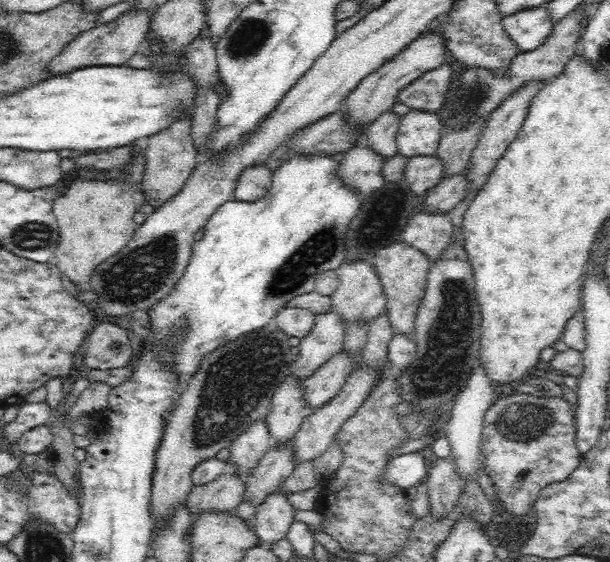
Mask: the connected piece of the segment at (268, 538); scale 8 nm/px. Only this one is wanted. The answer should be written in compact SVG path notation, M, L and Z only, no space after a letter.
M280 491L265 498L257 507L256 525L252 527L258 540L270 546L279 539L286 538L294 521L294 510L290 500Z

